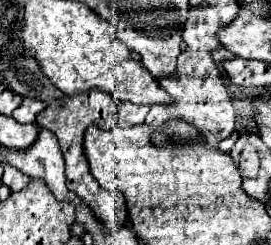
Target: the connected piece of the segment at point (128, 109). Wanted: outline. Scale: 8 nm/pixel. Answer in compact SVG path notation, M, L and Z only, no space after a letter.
M119 103L119 127L131 127L145 121L149 113L147 105L135 105L135 103Z

